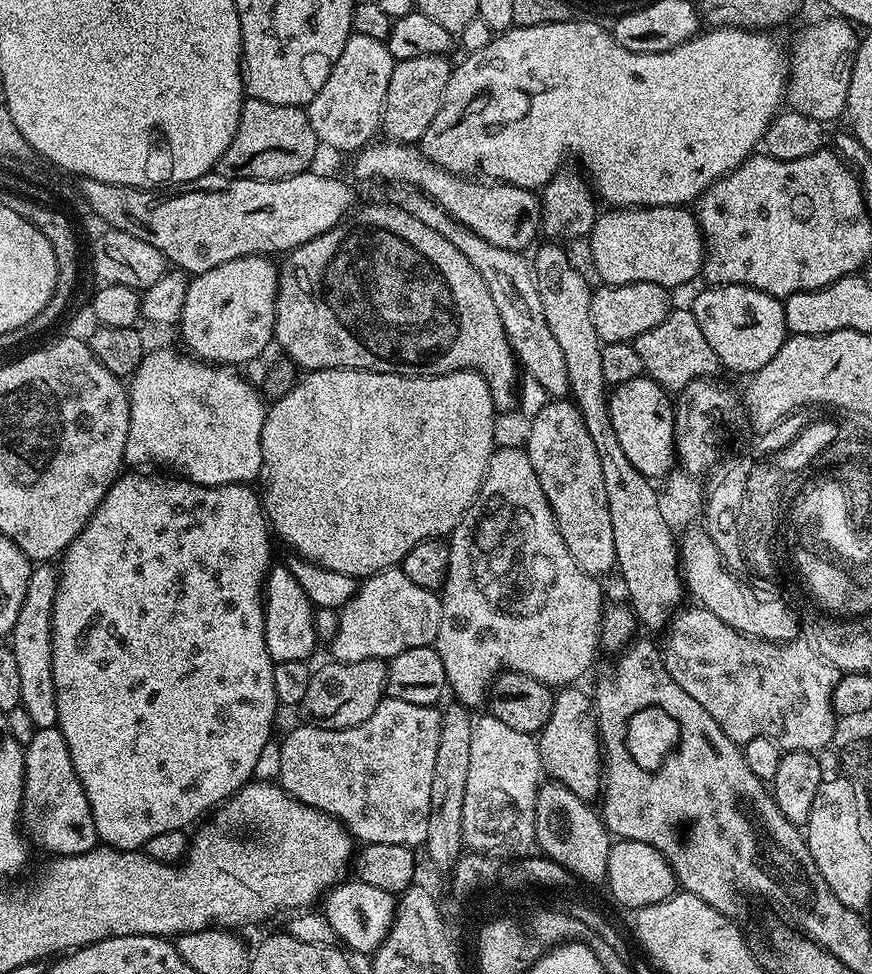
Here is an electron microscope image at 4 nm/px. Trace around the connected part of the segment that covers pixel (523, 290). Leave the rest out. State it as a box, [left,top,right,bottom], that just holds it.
[383,183,570,399]

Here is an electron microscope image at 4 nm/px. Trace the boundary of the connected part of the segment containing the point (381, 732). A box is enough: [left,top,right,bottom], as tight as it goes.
[278,698,441,849]

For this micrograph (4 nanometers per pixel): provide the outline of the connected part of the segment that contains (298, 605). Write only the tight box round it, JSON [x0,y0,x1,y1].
[264,566,318,661]

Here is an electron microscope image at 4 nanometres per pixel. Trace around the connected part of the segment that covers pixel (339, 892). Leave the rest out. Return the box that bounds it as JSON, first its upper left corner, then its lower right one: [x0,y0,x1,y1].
[322,878,397,954]

